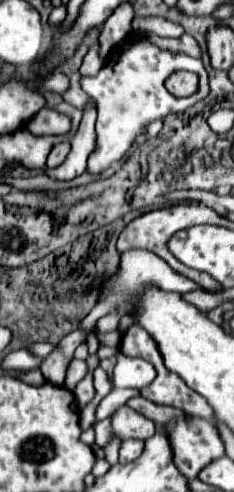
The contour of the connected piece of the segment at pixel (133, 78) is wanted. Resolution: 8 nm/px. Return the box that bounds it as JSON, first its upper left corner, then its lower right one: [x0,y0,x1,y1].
[82,40,208,174]

